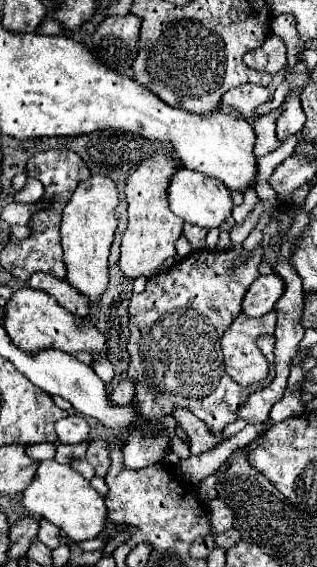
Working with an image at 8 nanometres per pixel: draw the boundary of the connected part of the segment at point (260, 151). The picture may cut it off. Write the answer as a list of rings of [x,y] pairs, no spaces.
[[[280,107],[276,111],[272,111],[270,115],[254,121],[254,131],[256,131],[254,153],[256,153],[256,157],[268,155],[268,153],[272,153],[274,149],[280,147],[280,141],[276,137],[276,115],[278,113],[280,113]]]

